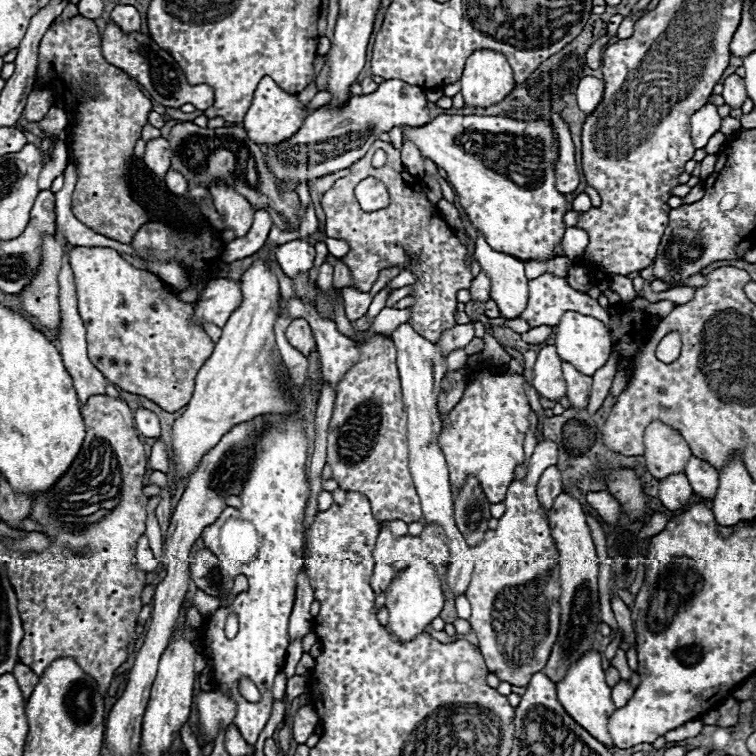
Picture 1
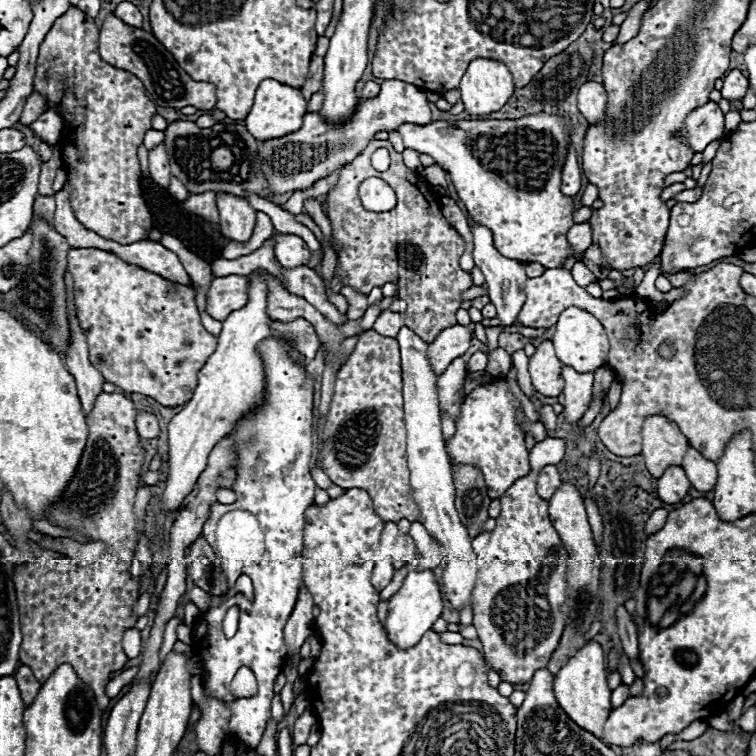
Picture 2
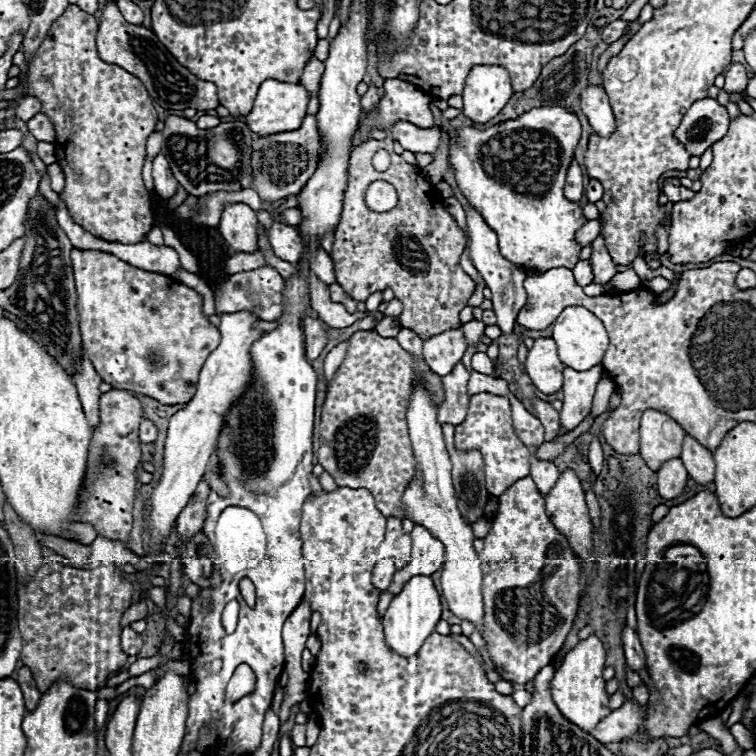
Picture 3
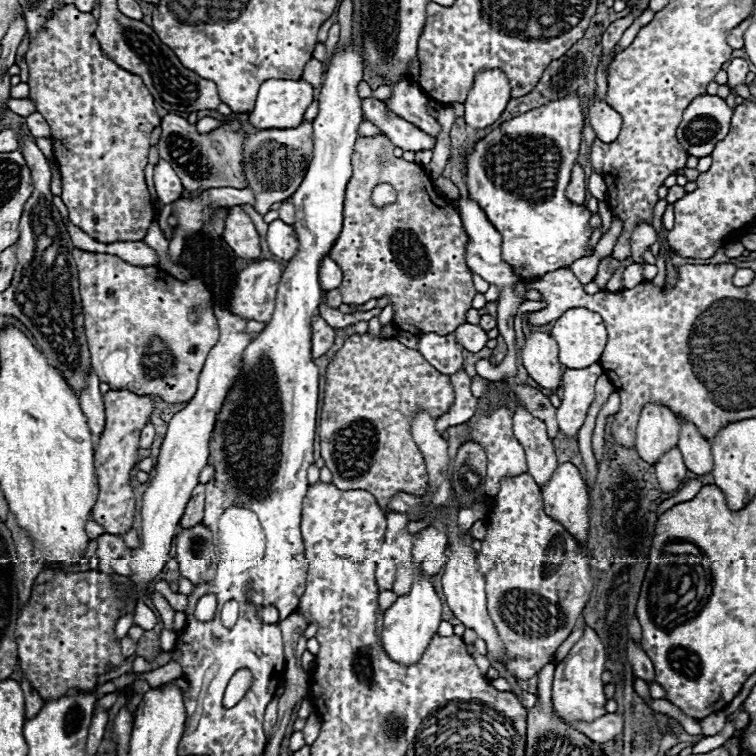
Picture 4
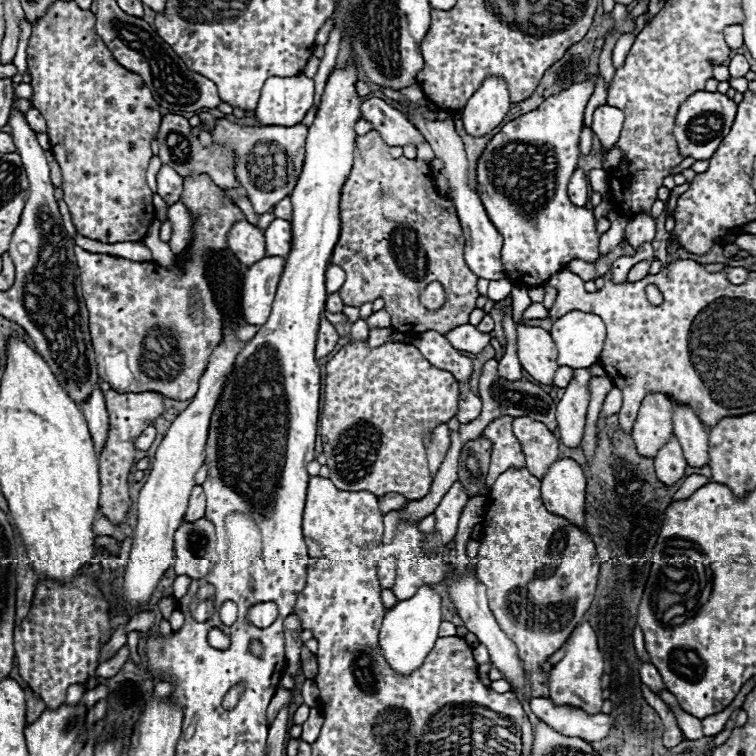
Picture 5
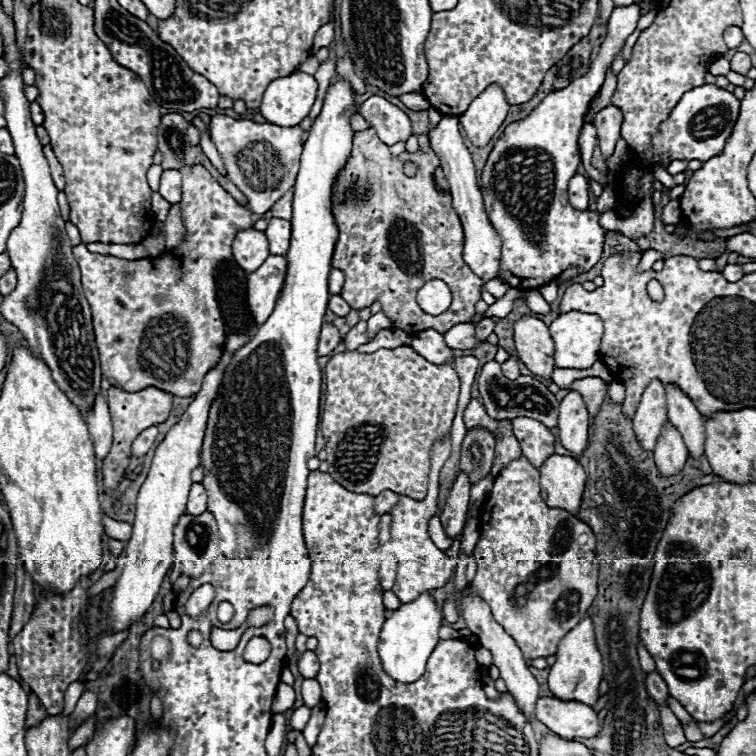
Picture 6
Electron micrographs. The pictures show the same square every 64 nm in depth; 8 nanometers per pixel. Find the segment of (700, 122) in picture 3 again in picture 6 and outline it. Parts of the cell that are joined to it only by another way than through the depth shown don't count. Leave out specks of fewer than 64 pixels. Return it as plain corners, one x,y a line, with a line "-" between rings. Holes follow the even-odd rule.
704,84
702,88
694,88
694,90
686,92
686,96
682,96
682,100
670,112
666,124
662,124
658,136
654,136
652,152
648,152
648,154
658,154
668,160
702,160
702,162
706,162
712,156
718,156
722,152
722,148
736,124
738,112
740,112
740,100
732,92
722,90
718,86
708,86
708,84

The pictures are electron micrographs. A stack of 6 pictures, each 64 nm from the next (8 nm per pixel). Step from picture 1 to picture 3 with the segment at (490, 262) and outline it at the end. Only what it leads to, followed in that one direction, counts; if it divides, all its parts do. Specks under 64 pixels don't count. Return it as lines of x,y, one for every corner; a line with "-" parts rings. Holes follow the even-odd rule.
474,208
466,210
466,218
468,218
468,234
470,234
470,260
476,266
476,270
480,272
480,276
486,280
486,286
492,292
492,306
498,316
498,326
502,328
504,334
512,334
516,316
518,316
520,308
526,304
526,292
522,286
526,280
526,272
520,266
516,266
500,256
496,232
482,220
482,216

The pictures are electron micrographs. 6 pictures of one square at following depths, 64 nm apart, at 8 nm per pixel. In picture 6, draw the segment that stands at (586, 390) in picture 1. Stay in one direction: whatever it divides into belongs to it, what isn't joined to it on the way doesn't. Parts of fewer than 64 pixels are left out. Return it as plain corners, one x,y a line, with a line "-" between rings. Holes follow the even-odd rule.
568,390
564,400
560,402
558,430
560,442
566,450
574,454
584,452
588,438
588,412
584,398
576,390

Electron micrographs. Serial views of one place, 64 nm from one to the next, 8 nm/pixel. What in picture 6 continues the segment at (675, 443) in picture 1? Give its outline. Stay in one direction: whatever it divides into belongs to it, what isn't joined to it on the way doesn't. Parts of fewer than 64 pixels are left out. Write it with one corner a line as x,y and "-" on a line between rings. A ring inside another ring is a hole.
654,380
642,394
642,400
638,404
636,416
634,416
634,434
642,450
652,452
656,448
656,442
664,430
664,424
668,422
668,410
666,410
666,392
664,386

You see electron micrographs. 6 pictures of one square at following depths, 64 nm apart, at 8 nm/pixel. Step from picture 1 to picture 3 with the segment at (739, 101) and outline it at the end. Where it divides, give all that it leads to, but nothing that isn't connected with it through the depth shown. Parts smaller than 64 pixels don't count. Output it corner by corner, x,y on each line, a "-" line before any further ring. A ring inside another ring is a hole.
730,64
728,70
724,72
724,76
726,76
724,90
728,94
742,94
746,90
748,76
746,76
746,68
742,64

